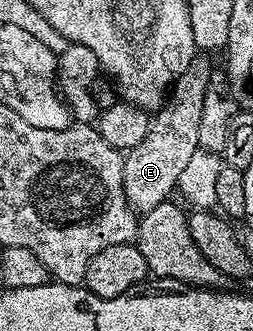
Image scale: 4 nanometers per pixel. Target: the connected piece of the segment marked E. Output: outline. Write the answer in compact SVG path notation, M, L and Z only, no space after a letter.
M206 55L195 56L192 64L186 68L184 75L166 94L161 109L150 117L148 135L136 147L125 154L124 195L130 208L141 215L152 211L161 201L171 196L170 192L183 180L183 175L192 155L198 151L200 143L200 111L204 111L204 91L212 76L210 61Z

